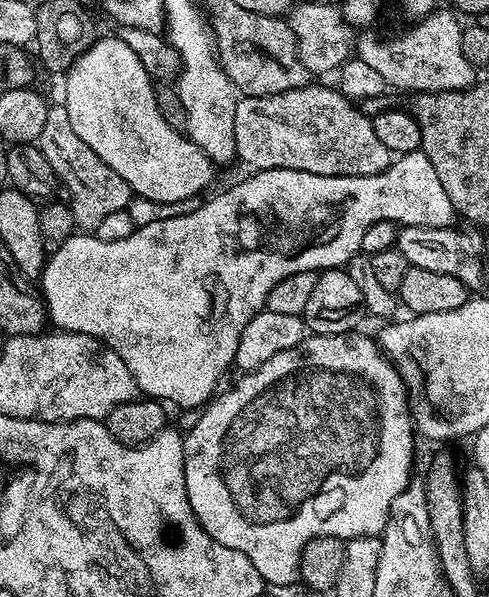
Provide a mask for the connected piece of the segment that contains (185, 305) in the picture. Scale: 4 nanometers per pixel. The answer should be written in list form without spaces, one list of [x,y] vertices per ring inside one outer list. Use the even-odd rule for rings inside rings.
[[[421,151],[414,153],[405,153],[403,155],[397,156],[393,160],[392,164],[388,168],[384,169],[378,175],[362,175],[361,177],[335,177],[334,175],[314,175],[310,171],[302,171],[301,169],[261,169],[259,171],[253,172],[252,177],[245,179],[241,185],[236,185],[233,189],[228,189],[225,193],[220,193],[217,197],[212,197],[209,199],[205,205],[200,205],[197,209],[192,209],[189,211],[182,211],[176,217],[171,217],[170,219],[158,219],[158,223],[150,223],[149,225],[142,225],[136,228],[133,228],[132,233],[126,239],[114,239],[113,241],[103,241],[98,239],[91,232],[88,231],[76,231],[71,237],[66,239],[64,243],[60,246],[58,251],[54,251],[44,262],[44,269],[76,269],[78,273],[82,273],[80,269],[86,269],[84,275],[86,275],[86,283],[88,283],[88,291],[90,291],[90,325],[88,329],[92,327],[92,337],[98,339],[104,344],[108,349],[114,351],[114,355],[118,355],[118,359],[122,359],[122,363],[126,363],[126,367],[130,371],[130,375],[134,375],[134,383],[136,384],[137,390],[145,398],[155,399],[161,403],[169,403],[168,401],[173,401],[176,405],[181,405],[184,409],[196,409],[199,410],[201,407],[208,404],[212,400],[214,394],[217,392],[220,380],[224,377],[224,372],[229,368],[233,368],[234,362],[236,360],[236,352],[238,351],[238,339],[242,339],[242,331],[246,328],[246,323],[250,323],[250,319],[254,319],[254,315],[258,315],[260,310],[265,308],[268,304],[268,296],[270,291],[274,291],[274,286],[277,283],[282,283],[282,279],[286,279],[286,275],[298,275],[298,271],[310,271],[311,273],[317,271],[323,271],[328,269],[339,269],[341,267],[347,266],[349,262],[353,260],[362,250],[362,235],[366,235],[366,231],[370,231],[370,227],[374,227],[374,223],[382,223],[383,221],[394,221],[397,226],[403,227],[405,225],[417,225],[418,227],[434,227],[435,229],[447,229],[453,224],[452,217],[457,216],[456,209],[451,205],[451,201],[446,192],[442,189],[442,183],[439,182],[438,174],[434,171],[434,167],[431,166],[430,159],[427,158],[426,154]]]

